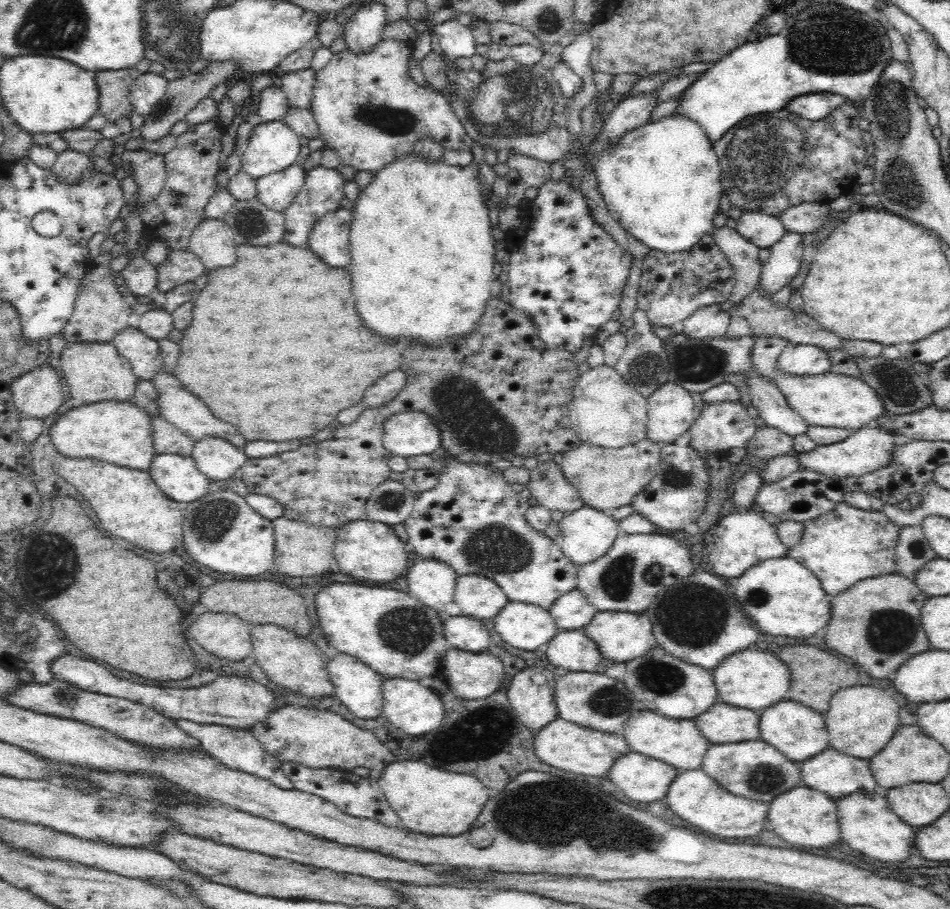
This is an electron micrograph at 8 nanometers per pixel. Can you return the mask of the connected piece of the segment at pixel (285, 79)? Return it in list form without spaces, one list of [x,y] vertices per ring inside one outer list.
[[[308,68],[281,76],[281,90],[286,94],[290,107],[311,110],[316,74],[312,68]]]

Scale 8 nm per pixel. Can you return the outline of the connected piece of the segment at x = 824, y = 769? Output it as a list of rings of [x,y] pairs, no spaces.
[[[830,746],[820,754],[809,758],[806,762],[798,762],[797,768],[800,769],[802,784],[826,793],[835,800],[854,792],[877,788],[867,759],[840,754],[838,750]]]

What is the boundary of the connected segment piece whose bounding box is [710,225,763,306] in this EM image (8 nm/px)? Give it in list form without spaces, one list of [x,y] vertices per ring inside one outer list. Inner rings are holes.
[[[726,225],[711,229],[712,239],[730,261],[735,270],[736,284],[731,298],[732,305],[738,305],[759,284],[763,263],[758,259],[759,248],[742,238],[736,229]]]

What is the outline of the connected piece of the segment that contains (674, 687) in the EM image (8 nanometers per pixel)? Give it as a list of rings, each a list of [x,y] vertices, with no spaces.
[[[658,646],[626,663],[623,683],[634,698],[640,700],[648,710],[676,720],[695,719],[717,703],[717,690],[710,672],[712,670],[690,666]]]

